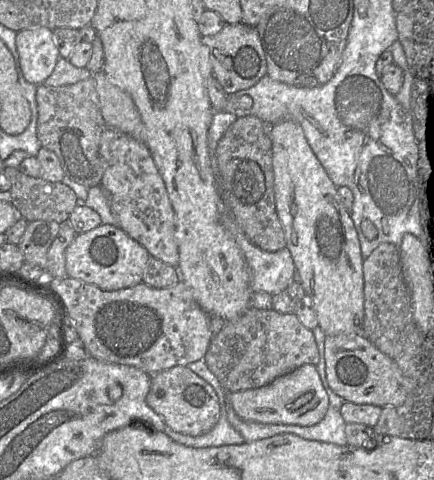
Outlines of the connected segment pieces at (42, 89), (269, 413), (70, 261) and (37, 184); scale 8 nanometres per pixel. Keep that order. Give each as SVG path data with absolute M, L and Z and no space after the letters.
M91 76L73 84L37 86L37 135L42 147L53 151L65 176L88 188L100 186L104 163L99 154L101 134L107 126L99 104L94 78Z
M310 364L302 365L263 387L229 393L228 398L241 419L263 424L313 426L324 418L329 407L329 398L317 368Z
M101 224L98 227L76 235L66 250L67 276L93 284L102 290L118 290L142 282L150 254L119 226Z
M5 167L3 172L11 182L9 190L11 204L28 222L46 220L61 224L68 221L78 200L76 193L70 187L63 182L50 182L42 178L27 176L20 172L18 168Z

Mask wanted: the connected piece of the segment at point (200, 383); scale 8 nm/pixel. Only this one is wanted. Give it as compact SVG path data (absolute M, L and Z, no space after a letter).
M174 366L151 375L147 404L164 420L167 427L189 436L209 432L220 418L219 399L214 389L187 366Z

